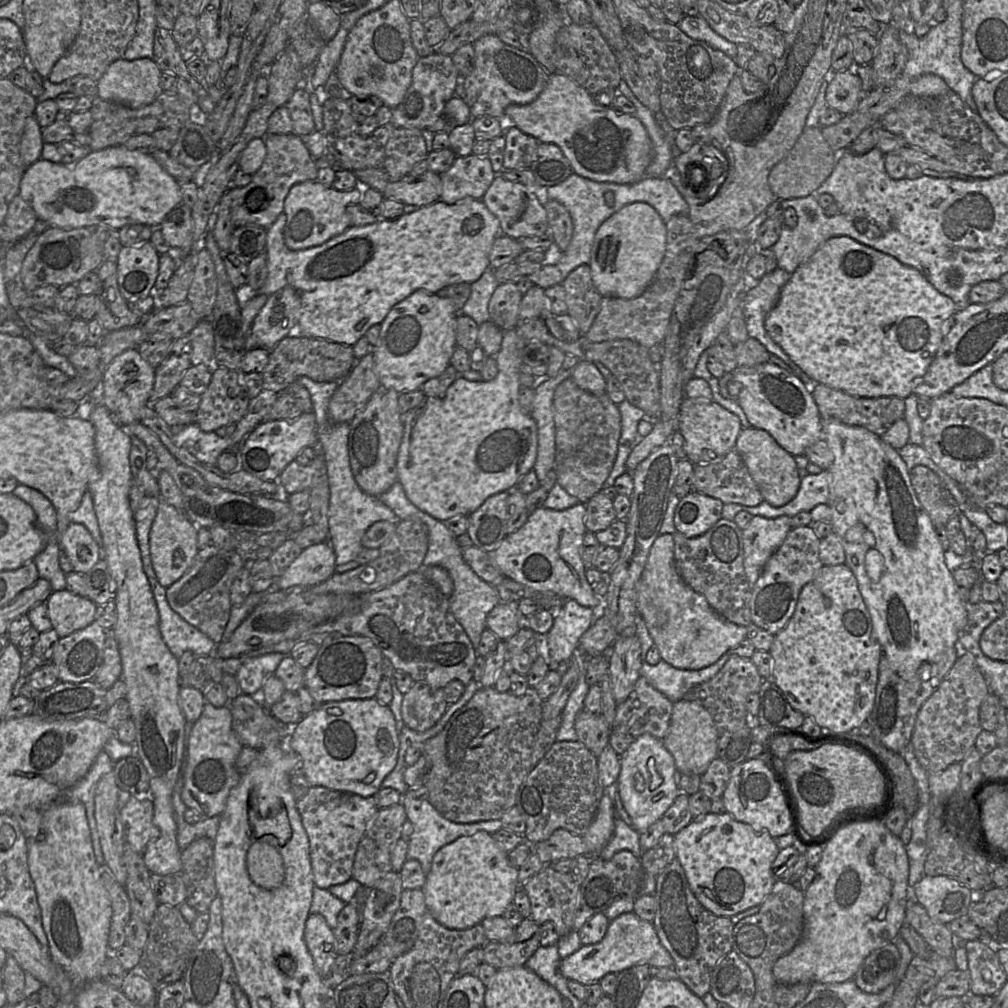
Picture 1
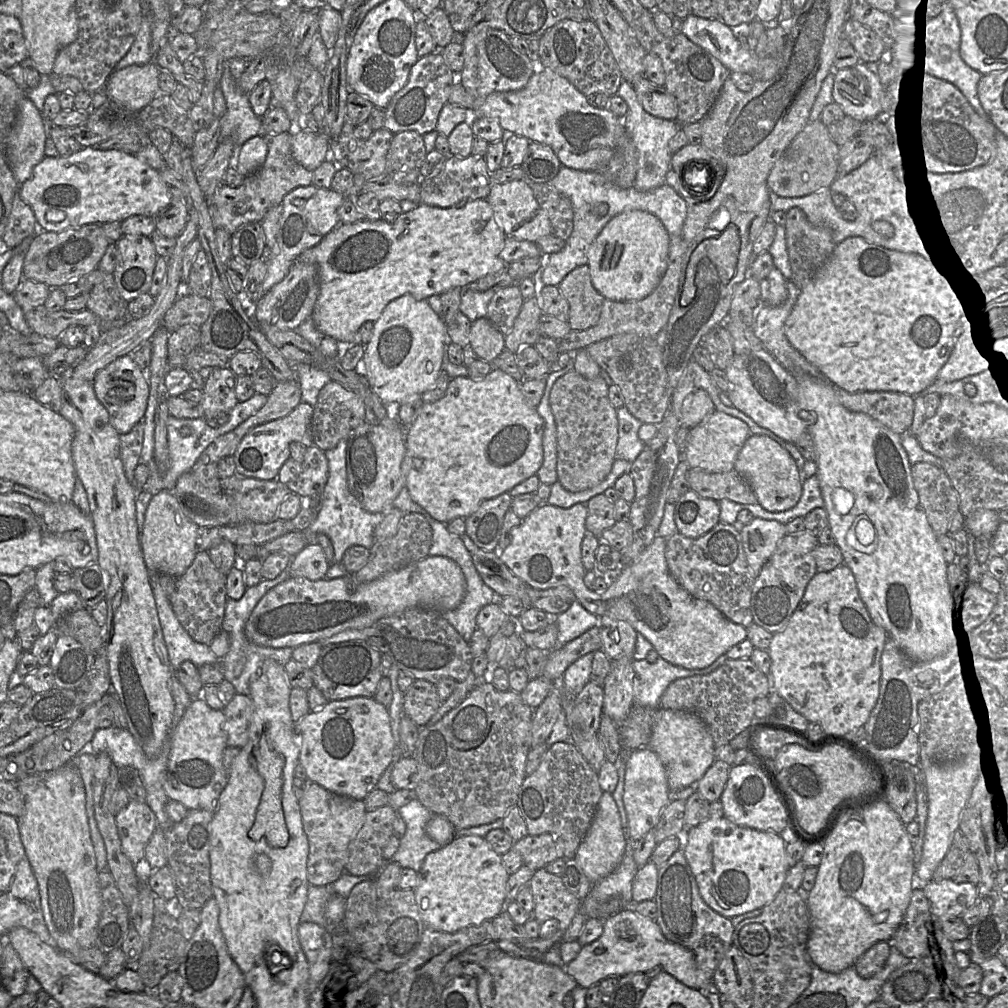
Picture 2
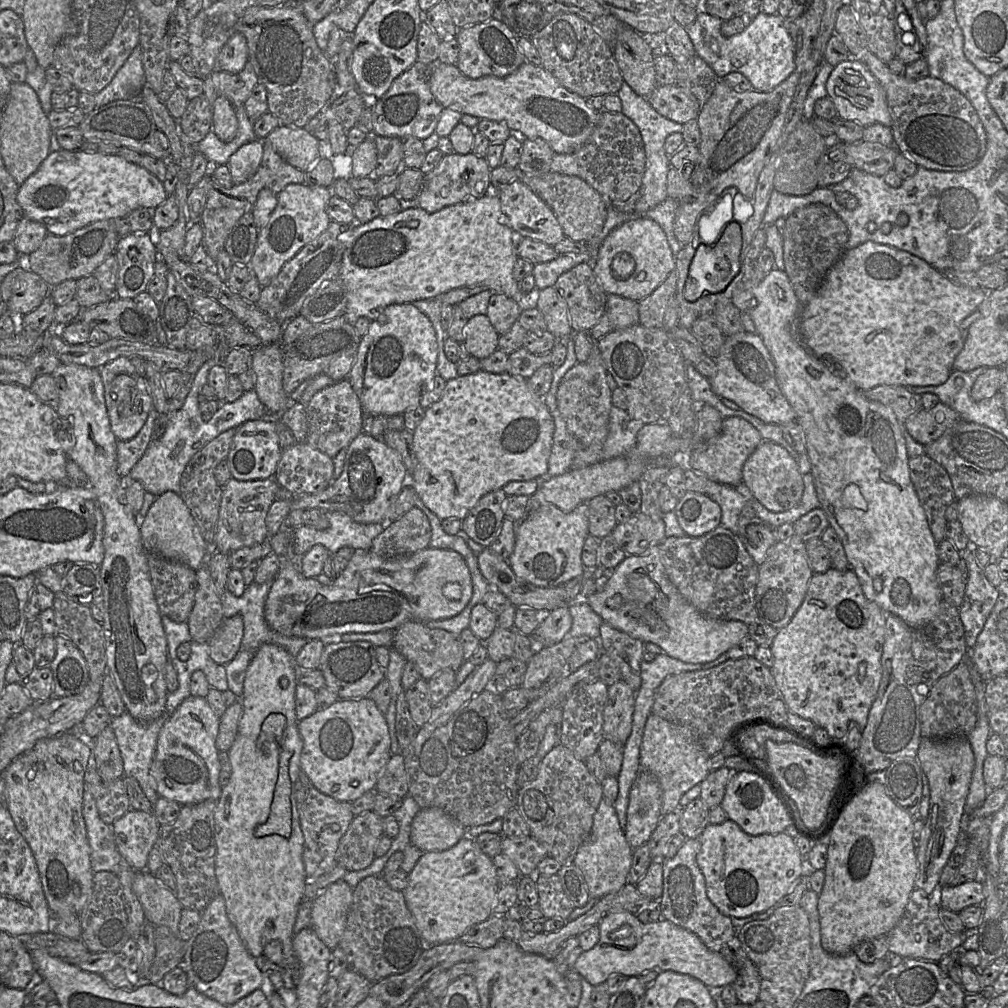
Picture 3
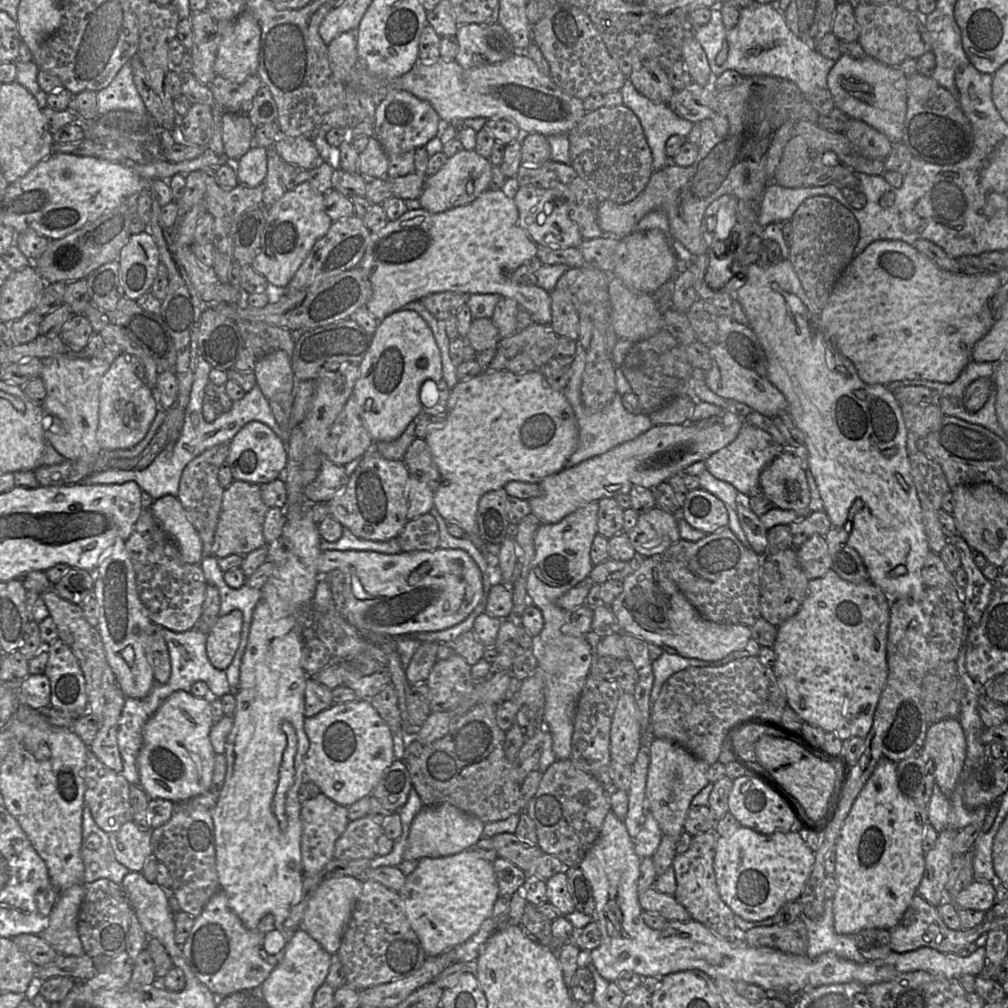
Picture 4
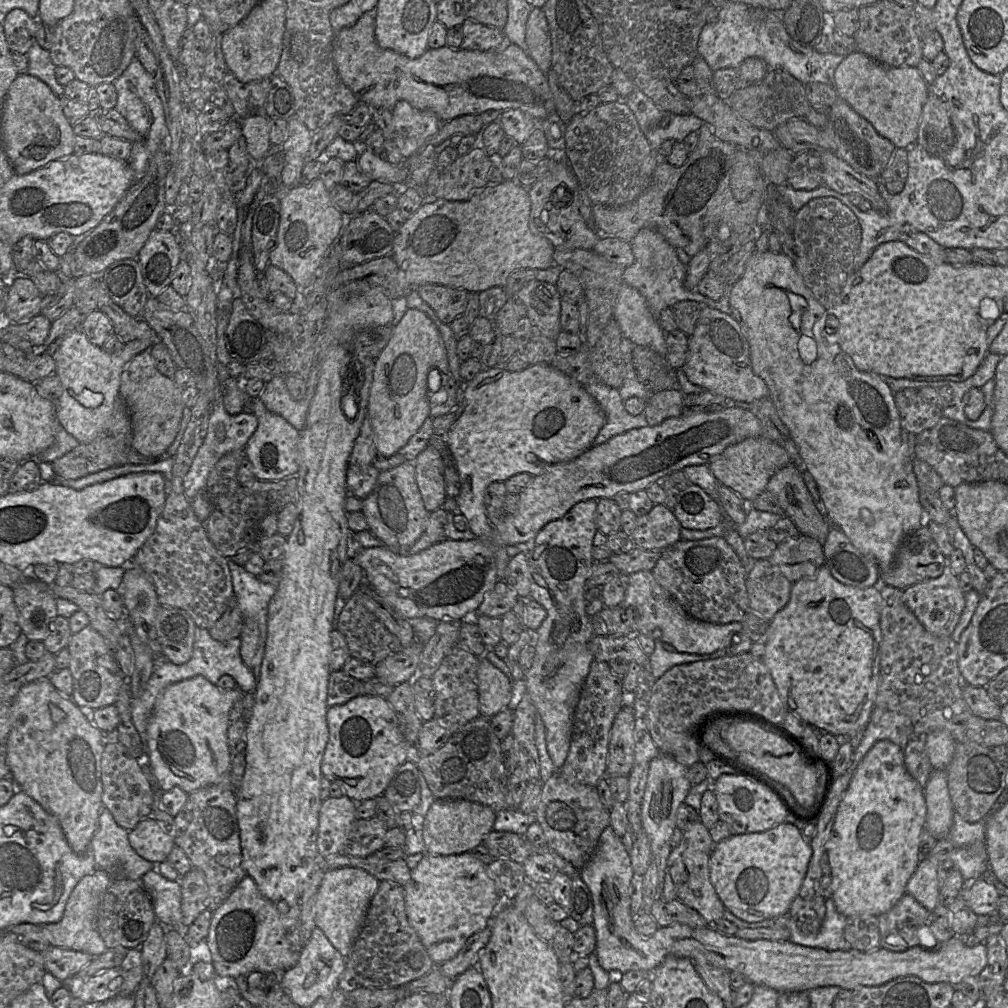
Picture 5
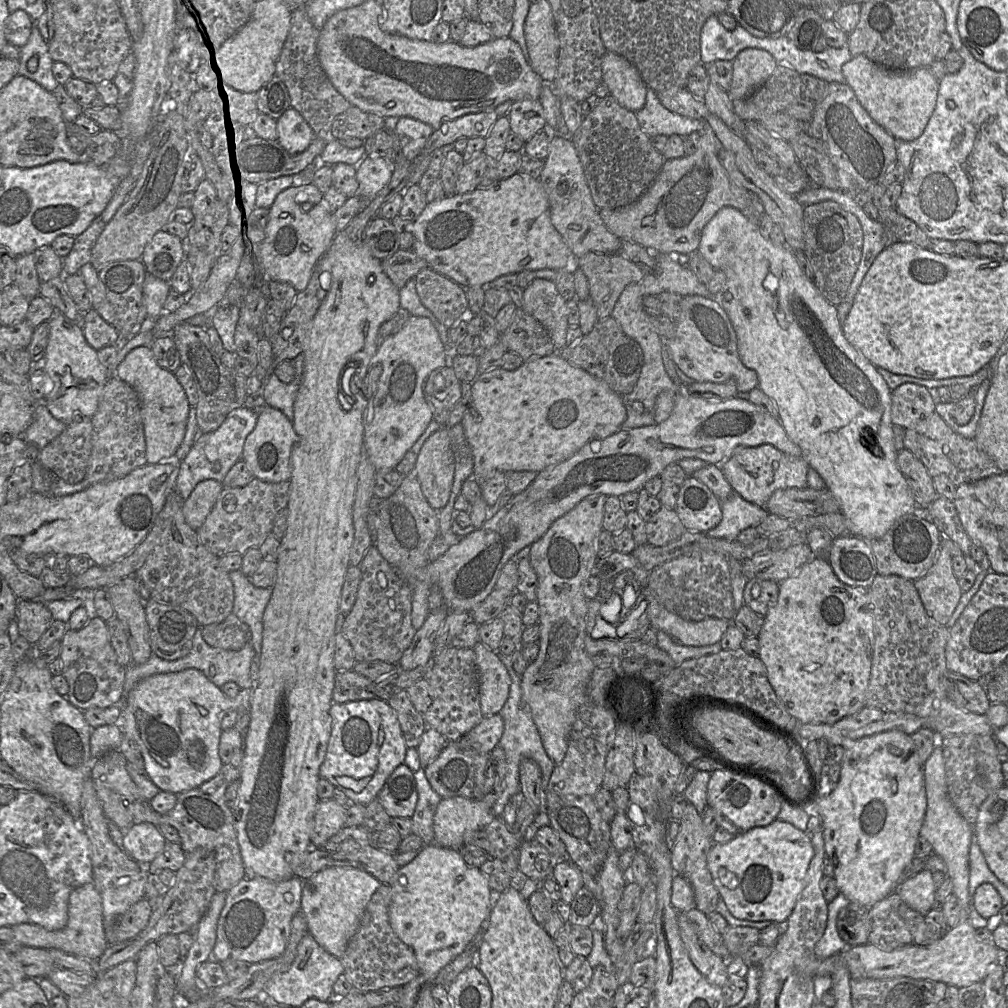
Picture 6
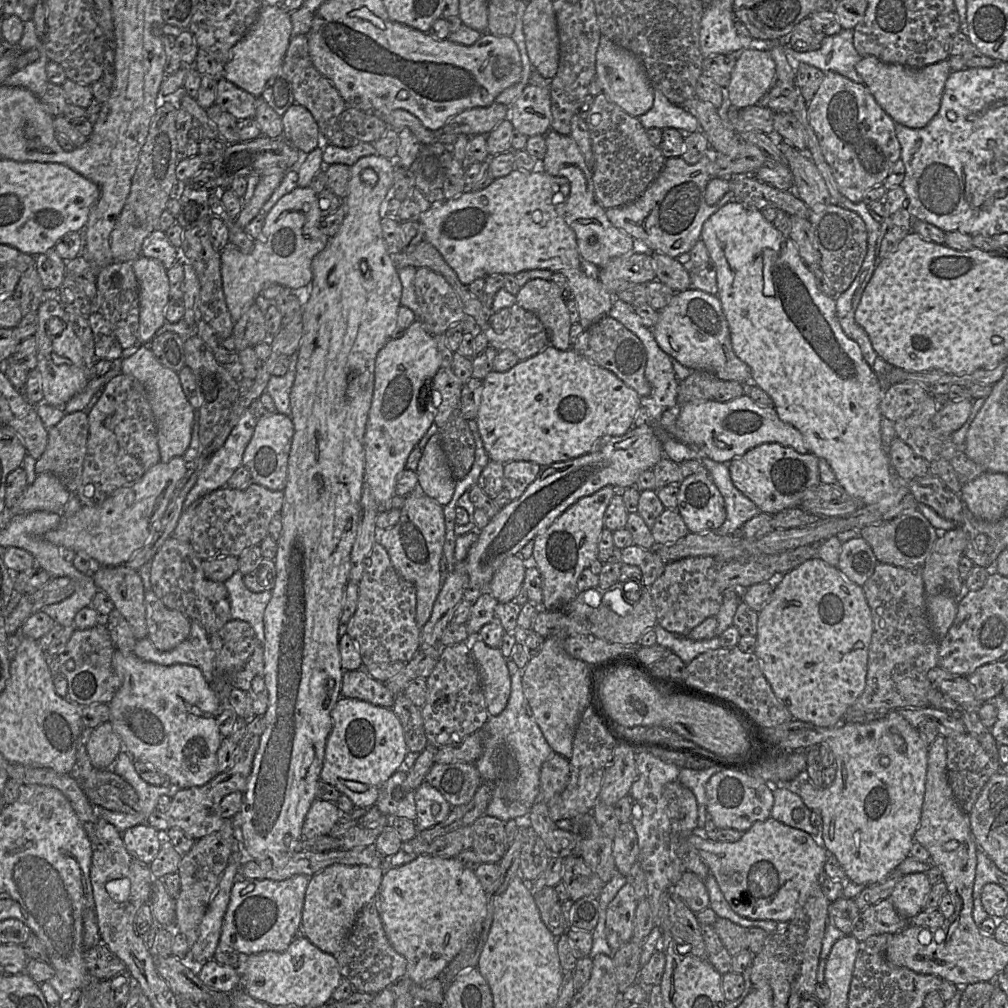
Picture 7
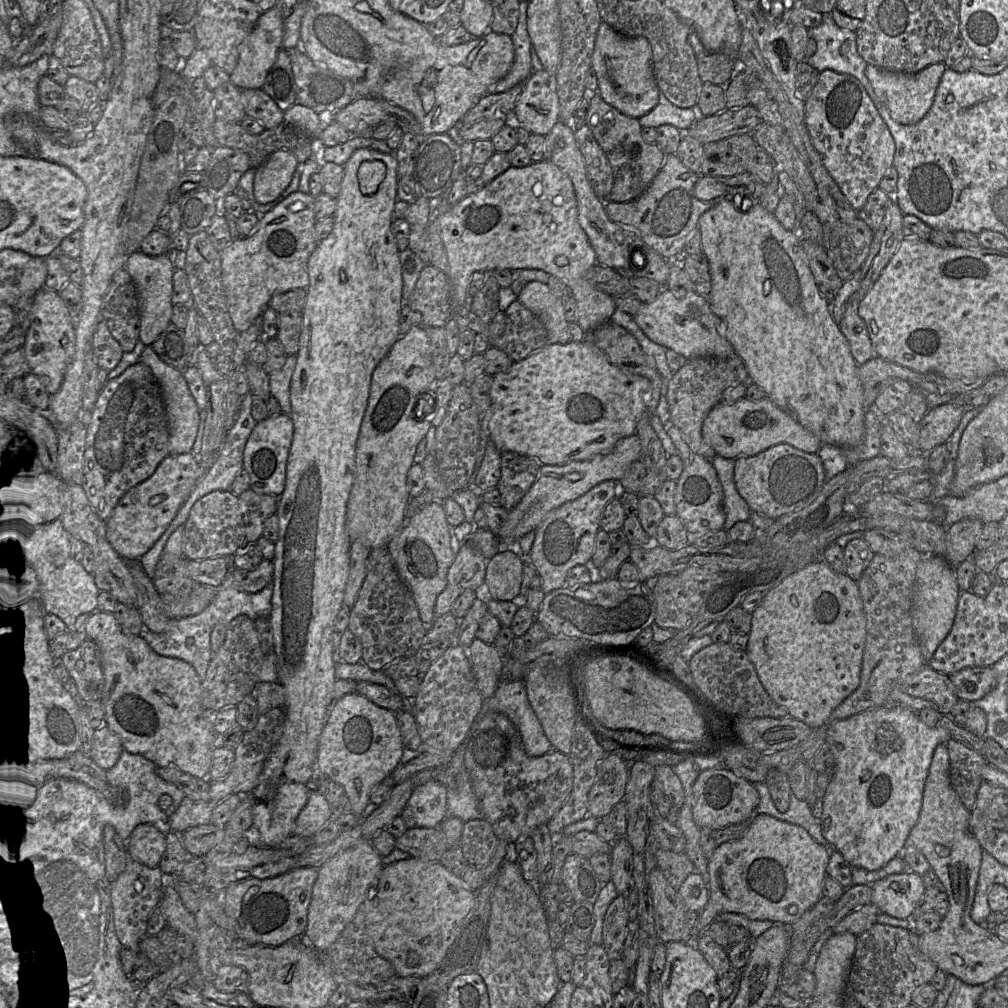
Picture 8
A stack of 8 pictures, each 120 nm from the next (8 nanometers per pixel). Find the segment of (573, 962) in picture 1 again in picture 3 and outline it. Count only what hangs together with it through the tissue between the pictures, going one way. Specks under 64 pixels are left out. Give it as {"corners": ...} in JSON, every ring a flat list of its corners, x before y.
{"corners":[[623,911,607,914,598,927,599,941,592,949,581,953,573,967,592,986,605,983,611,974,638,977,650,970,687,974,708,988,723,987,736,979,735,969,720,952,711,951,696,934,669,920,662,918,643,924,636,915]]}

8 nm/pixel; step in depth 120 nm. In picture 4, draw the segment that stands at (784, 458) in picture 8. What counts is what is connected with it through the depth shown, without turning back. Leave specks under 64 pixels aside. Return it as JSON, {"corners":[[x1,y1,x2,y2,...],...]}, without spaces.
{"corners":[[744,422,737,436,710,455,703,463,713,477,733,486,740,496,747,496,760,491,759,477,762,470,783,451,785,451,784,448,770,434,755,425]]}

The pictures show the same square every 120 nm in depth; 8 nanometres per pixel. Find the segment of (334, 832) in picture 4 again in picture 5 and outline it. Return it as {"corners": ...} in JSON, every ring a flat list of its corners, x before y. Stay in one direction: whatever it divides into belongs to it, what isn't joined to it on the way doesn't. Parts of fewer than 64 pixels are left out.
{"corners":[[347,796,329,797,322,802,316,841,321,858,342,853,343,844,356,820,356,804]]}

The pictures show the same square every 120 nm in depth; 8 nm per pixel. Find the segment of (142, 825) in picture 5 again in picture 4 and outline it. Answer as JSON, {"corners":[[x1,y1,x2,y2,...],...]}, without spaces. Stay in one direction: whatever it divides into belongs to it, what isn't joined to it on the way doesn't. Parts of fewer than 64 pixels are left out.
{"corners":[[130,820,117,831,108,834,116,859,130,871,142,872,147,858,153,853,151,830,145,830,139,827,134,820]]}

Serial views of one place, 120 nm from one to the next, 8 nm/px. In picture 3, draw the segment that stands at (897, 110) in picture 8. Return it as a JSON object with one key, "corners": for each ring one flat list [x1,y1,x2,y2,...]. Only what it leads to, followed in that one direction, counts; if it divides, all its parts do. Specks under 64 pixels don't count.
{"corners":[[846,60,835,66,827,80,826,89,839,118,857,122,864,127,879,123,892,128,892,116,885,93,860,60]]}

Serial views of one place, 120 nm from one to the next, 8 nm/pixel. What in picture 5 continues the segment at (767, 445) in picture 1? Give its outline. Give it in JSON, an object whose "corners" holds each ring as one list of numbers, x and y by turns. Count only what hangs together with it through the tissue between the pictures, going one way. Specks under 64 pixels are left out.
{"corners":[[790,464,777,471,770,478,766,491,776,497,786,516,792,519,801,535,814,538,821,544,825,542,832,525,826,518,823,506,817,506,814,502,799,468]]}

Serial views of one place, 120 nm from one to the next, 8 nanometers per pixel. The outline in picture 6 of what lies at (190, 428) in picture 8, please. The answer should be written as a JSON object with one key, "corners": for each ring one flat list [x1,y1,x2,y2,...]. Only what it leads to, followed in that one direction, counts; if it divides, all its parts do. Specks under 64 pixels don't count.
{"corners":[[140,346,118,365,116,377,132,386,140,396,147,464,167,463,184,440,190,409,187,396,175,374,158,365,150,346]]}

